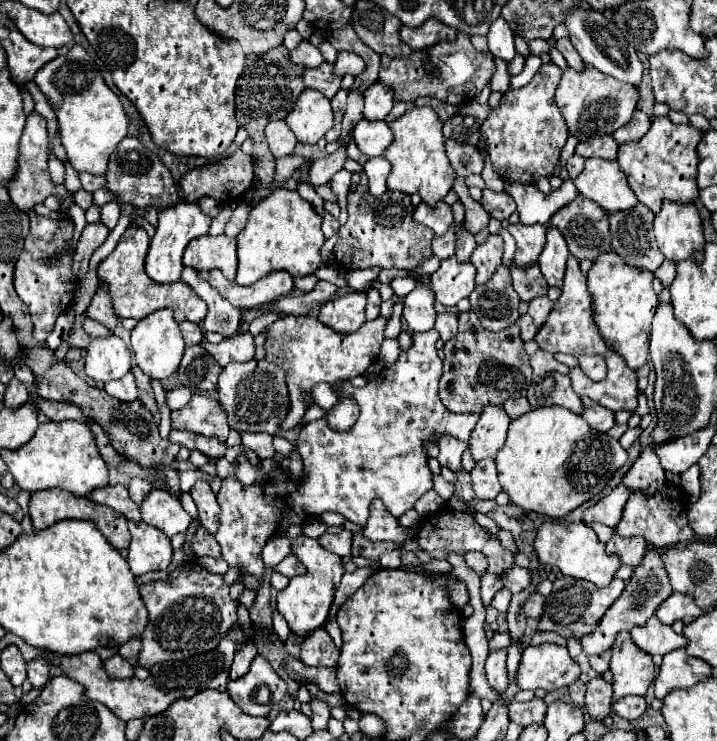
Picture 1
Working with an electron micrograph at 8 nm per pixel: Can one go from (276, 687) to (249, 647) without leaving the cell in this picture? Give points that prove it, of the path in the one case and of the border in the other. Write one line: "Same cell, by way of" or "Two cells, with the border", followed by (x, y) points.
Two cells, with the border (229, 681), (237, 680), (238, 678), (244, 676), (244, 674), (247, 674), (248, 670), (250, 669), (252, 660), (254, 660), (254, 658), (259, 653)

